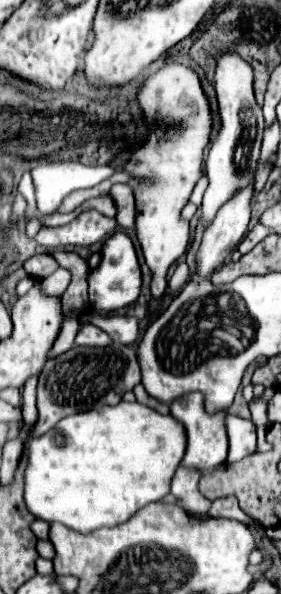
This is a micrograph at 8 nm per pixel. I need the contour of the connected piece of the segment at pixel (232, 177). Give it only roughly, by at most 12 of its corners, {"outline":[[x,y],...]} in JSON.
{"outline":[[216,59],[220,131],[206,159],[202,223],[254,179],[264,133],[254,73]]}

